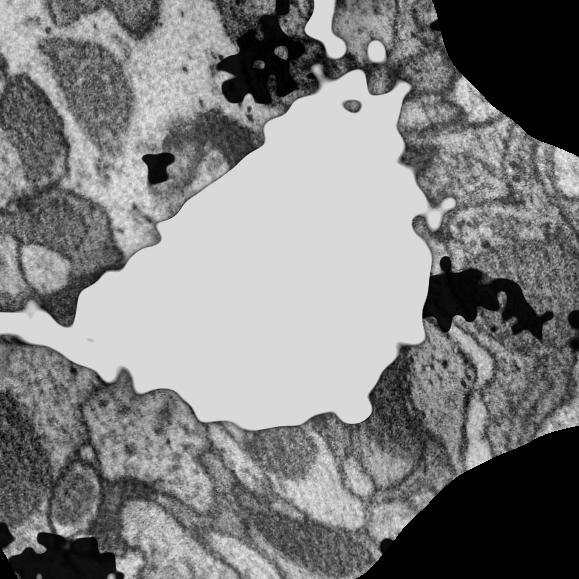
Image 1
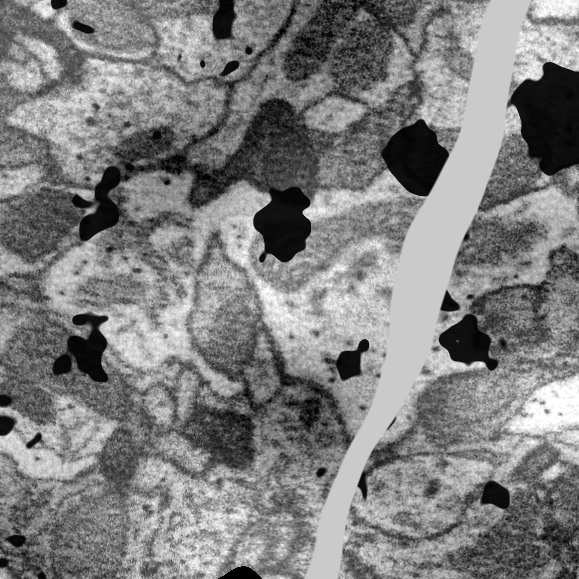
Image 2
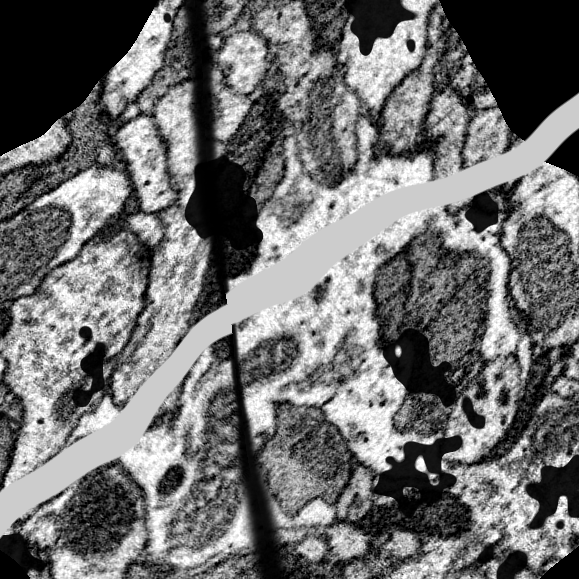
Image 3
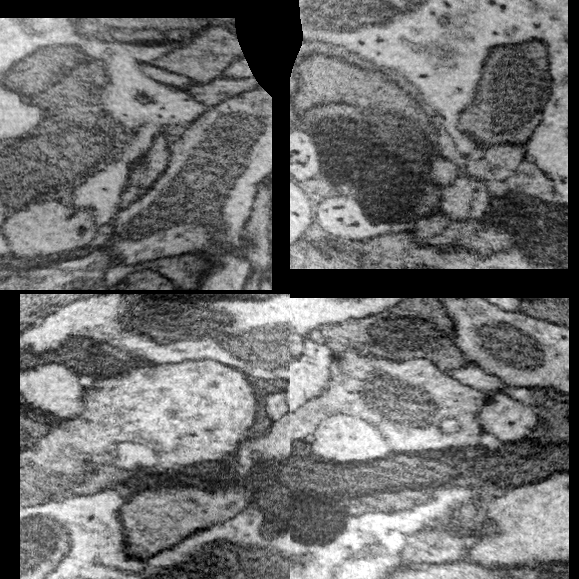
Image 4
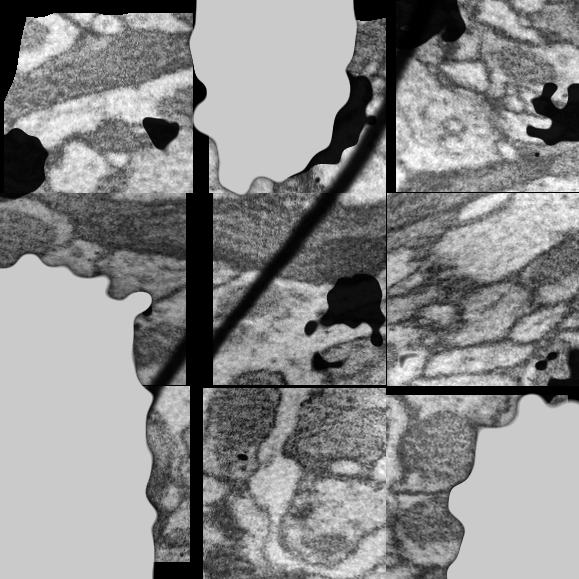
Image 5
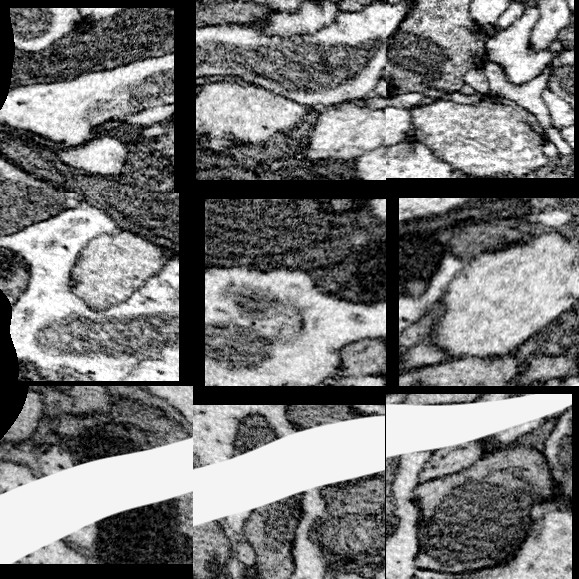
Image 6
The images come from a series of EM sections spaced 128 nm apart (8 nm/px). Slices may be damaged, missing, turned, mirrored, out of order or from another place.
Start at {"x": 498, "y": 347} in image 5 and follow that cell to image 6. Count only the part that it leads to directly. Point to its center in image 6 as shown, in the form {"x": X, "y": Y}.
{"x": 455, "y": 457}

